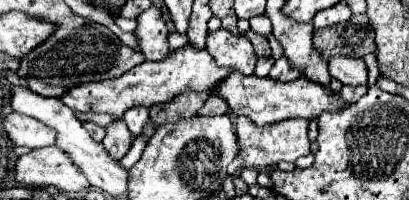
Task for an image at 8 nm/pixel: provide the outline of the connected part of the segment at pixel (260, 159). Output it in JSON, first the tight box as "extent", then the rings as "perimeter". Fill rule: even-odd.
{"extent":[227,116,309,176],"perimeter":[[[239,116],[235,118],[235,128],[237,128],[237,136],[239,136],[239,156],[229,164],[227,174],[235,176],[243,166],[251,166],[251,168],[265,168],[271,164],[277,164],[281,160],[285,162],[295,162],[299,156],[307,156],[309,150],[309,122],[305,118],[293,118],[293,120],[281,120],[281,122],[273,122],[267,126],[257,126],[253,120]]]}

